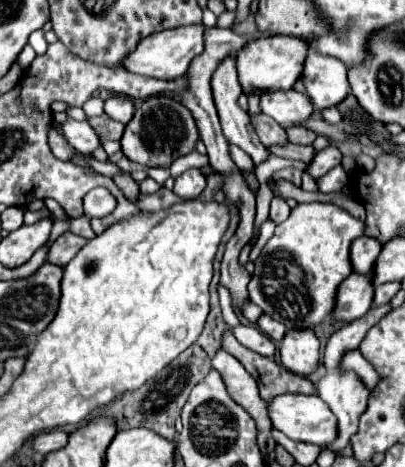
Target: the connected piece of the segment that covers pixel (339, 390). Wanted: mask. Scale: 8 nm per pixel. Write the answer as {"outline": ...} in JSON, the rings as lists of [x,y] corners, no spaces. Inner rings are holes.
{"outline":[[[337,370],[325,374],[319,380],[317,390],[319,398],[327,402],[327,406],[339,420],[339,438],[329,446],[329,450],[341,450],[349,444],[349,438],[357,428],[357,418],[367,408],[369,388],[363,384],[363,380],[359,380],[355,372]]]}

